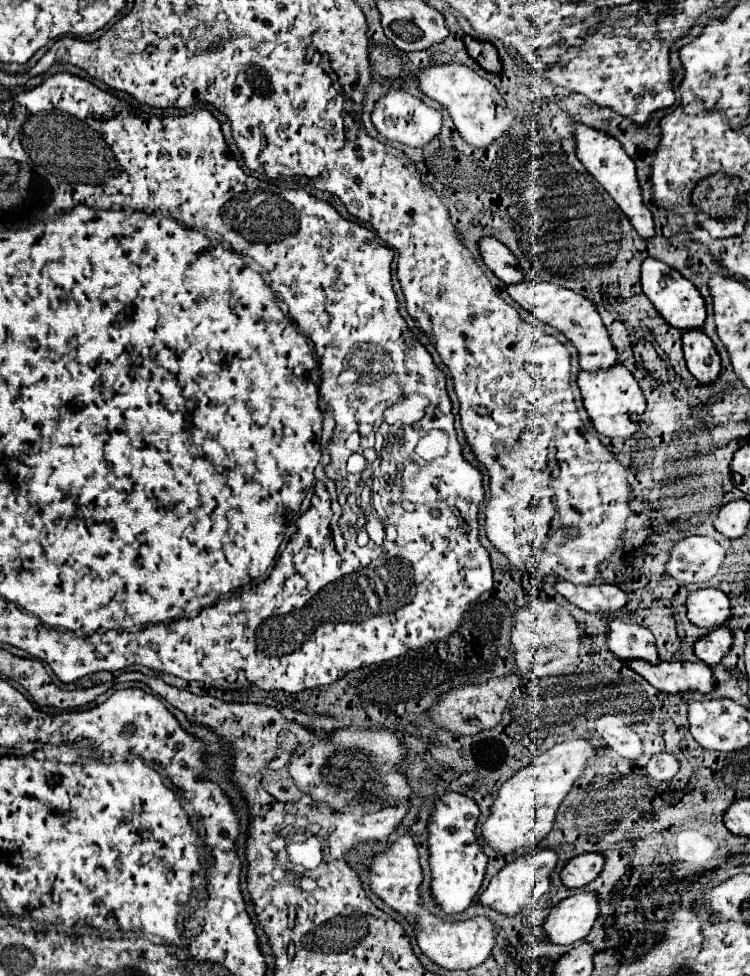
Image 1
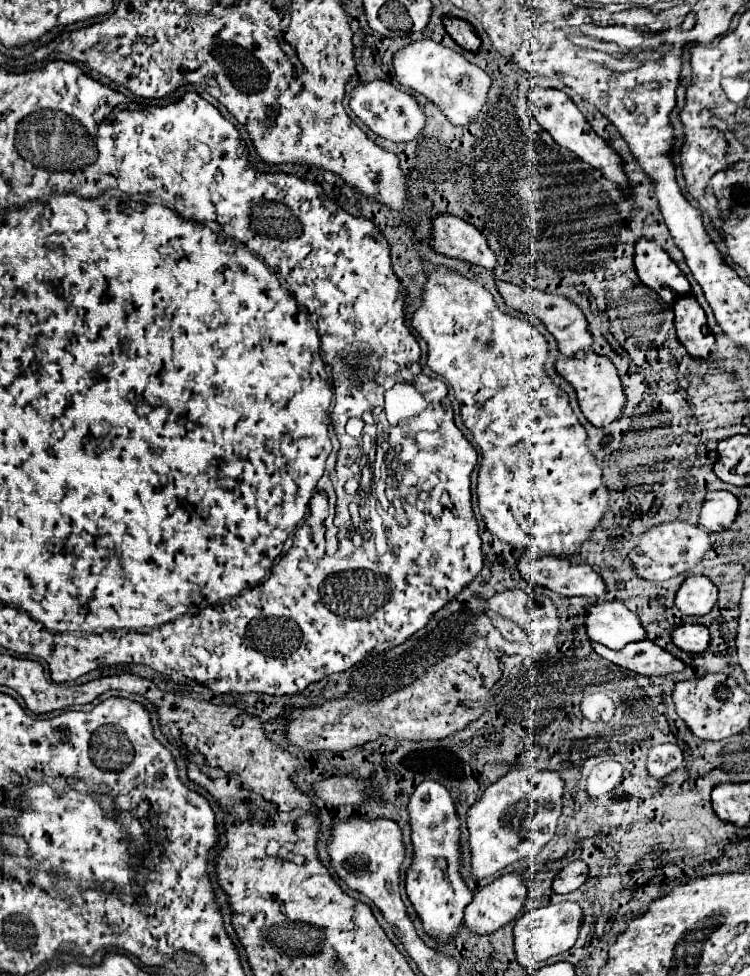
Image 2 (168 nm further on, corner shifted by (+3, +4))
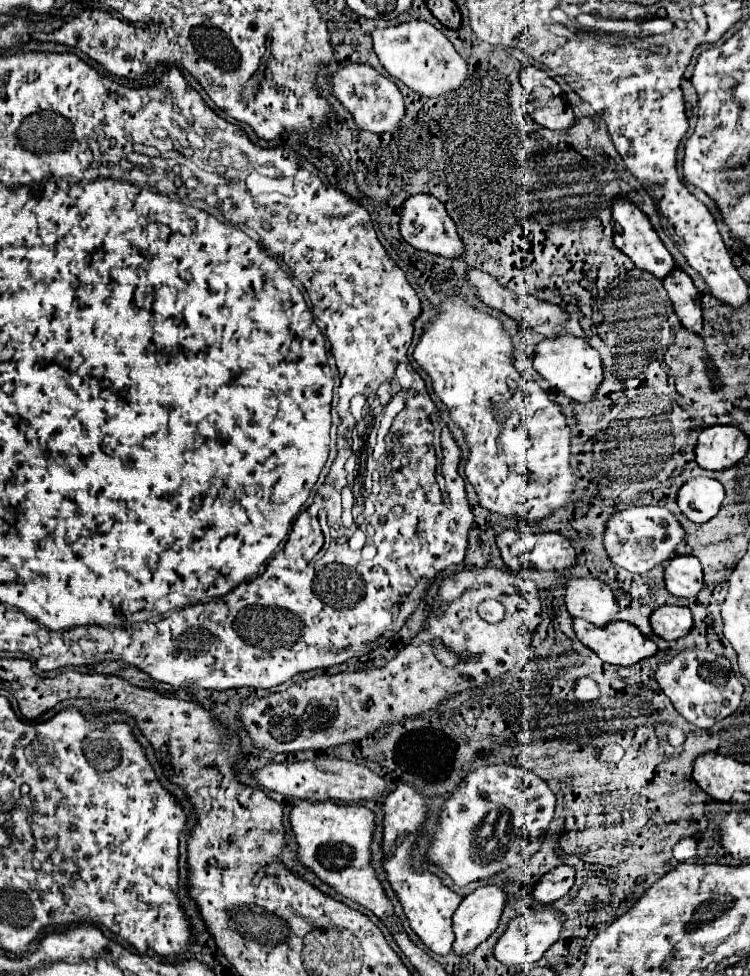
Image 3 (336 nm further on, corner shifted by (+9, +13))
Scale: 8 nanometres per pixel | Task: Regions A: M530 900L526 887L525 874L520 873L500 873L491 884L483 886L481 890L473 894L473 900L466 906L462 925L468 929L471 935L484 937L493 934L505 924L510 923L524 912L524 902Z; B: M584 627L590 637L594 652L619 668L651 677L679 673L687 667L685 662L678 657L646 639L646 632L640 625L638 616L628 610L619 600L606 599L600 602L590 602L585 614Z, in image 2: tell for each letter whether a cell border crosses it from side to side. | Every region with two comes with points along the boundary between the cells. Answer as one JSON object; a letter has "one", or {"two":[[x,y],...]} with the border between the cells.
{"A":"one","B":{"two":[[645,639],[629,641],[620,649],[612,649],[597,641],[591,641]]}}

